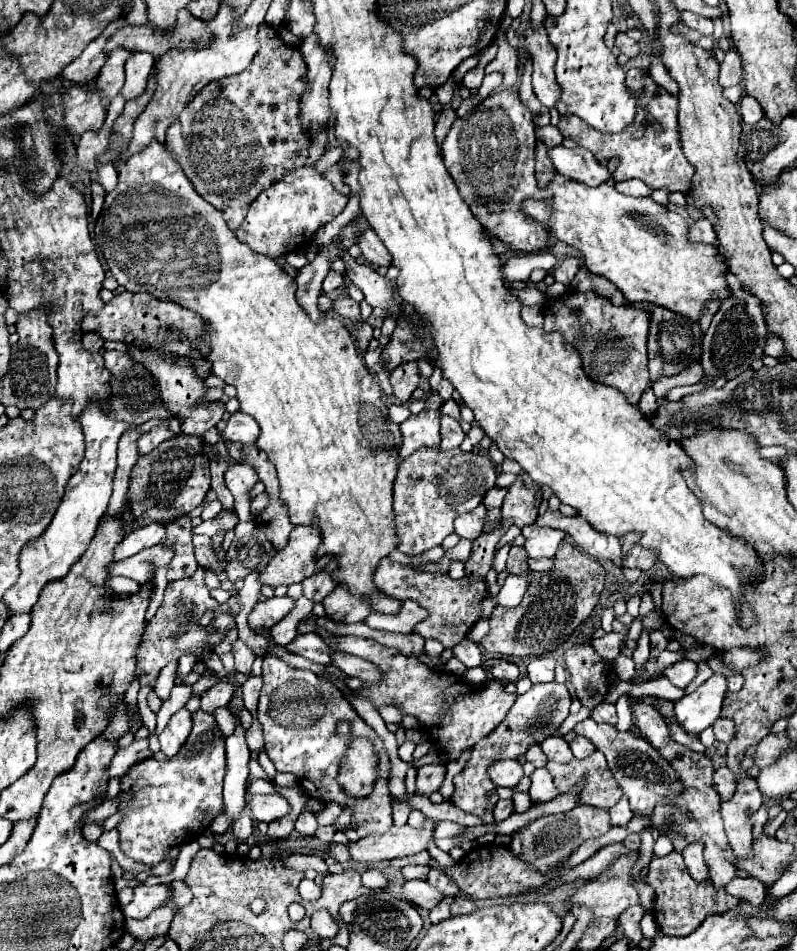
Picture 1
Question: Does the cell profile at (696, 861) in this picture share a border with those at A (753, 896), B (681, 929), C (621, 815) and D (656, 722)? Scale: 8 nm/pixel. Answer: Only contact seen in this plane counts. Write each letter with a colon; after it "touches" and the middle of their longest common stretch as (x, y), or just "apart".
A: apart
B: touches (689, 872)
C: apart
D: touches (703, 855)

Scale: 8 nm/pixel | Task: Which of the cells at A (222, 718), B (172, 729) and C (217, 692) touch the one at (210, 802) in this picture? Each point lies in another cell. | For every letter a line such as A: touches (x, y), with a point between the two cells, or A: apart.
A: touches (218, 726)
B: touches (186, 739)
C: touches (206, 712)

